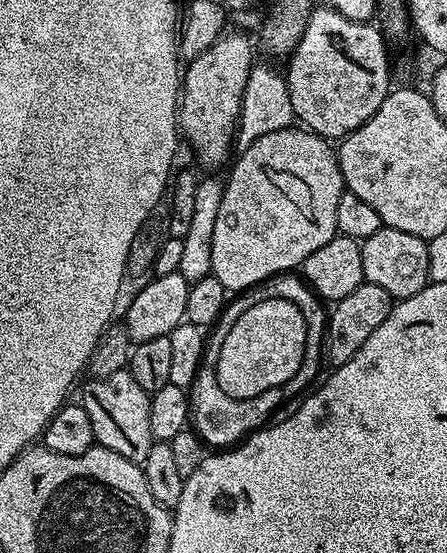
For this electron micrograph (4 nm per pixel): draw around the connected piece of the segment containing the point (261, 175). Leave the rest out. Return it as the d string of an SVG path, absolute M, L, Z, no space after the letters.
M289 128L287 130L275 130L274 132L266 132L266 136L258 136L258 140L254 140L250 145L243 147L239 151L240 159L236 163L231 163L232 171L229 172L228 178L224 182L224 191L222 192L222 204L218 204L218 221L214 224L214 240L210 248L210 260L212 261L211 277L217 278L224 289L229 292L248 292L259 282L264 282L267 278L272 278L275 274L284 274L287 270L303 267L306 256L310 256L310 252L318 252L318 248L322 248L322 244L330 244L332 238L337 237L338 231L336 221L338 220L338 200L346 192L344 177L340 171L340 159L337 151L330 147L329 139L321 138L318 134L313 134L307 128Z

